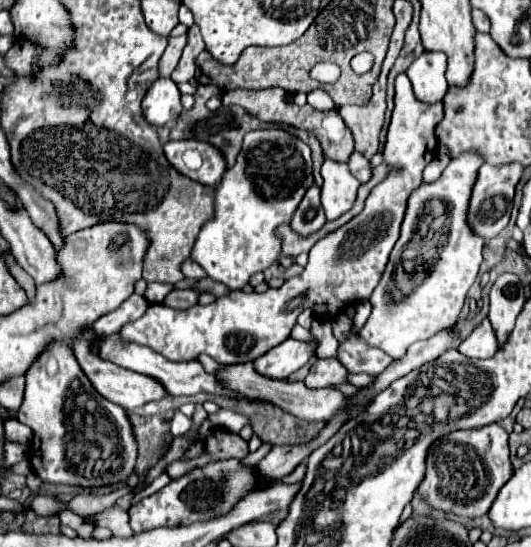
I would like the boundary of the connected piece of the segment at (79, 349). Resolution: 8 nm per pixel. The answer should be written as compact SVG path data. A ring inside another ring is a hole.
M84 339L76 341L76 345L74 345L74 355L76 355L76 359L78 359L82 371L84 371L84 373L88 375L88 379L92 381L94 389L96 389L102 397L106 397L108 401L112 401L112 403L116 403L116 405L122 405L122 407L128 409L128 411L130 411L130 409L138 409L138 407L142 407L142 405L146 405L146 403L150 403L150 401L160 401L160 399L164 399L164 397L168 395L168 391L164 389L164 385L160 385L160 381L156 381L154 377L146 377L146 375L142 375L142 373L132 373L132 371L128 371L128 369L124 369L124 367L120 367L120 365L114 365L114 363L110 363L110 361L100 359L100 357L92 357L92 353L88 353L88 341L84 341Z

